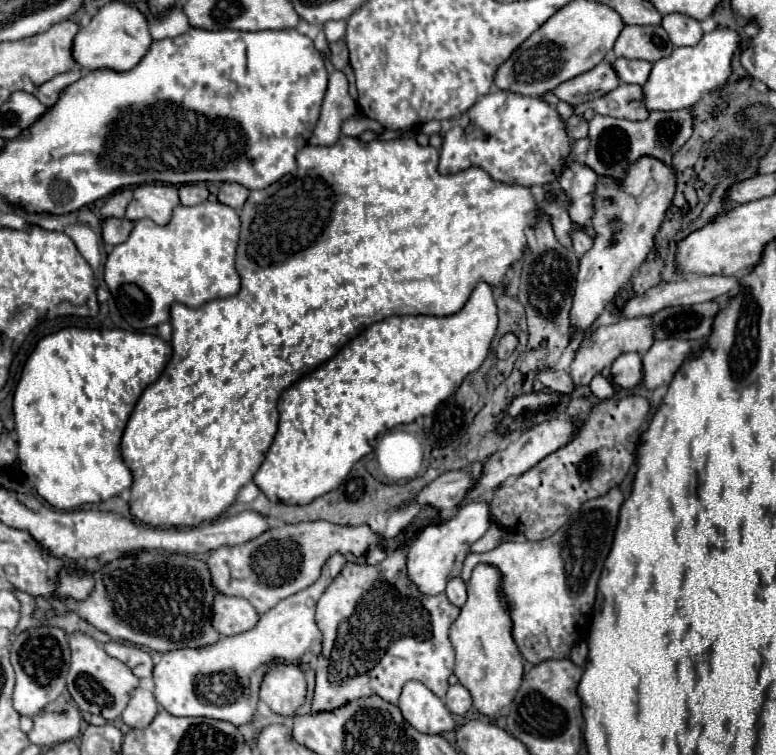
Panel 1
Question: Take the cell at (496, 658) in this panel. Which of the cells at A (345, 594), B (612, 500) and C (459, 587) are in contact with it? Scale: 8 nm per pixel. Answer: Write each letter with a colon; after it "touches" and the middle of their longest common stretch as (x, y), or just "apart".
A: touches (451, 642)
B: touches (506, 603)
C: touches (467, 595)

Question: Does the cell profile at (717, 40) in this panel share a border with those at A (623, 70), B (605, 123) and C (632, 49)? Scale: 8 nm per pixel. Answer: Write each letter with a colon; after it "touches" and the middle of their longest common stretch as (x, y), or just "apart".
A: touches (649, 74)
B: touches (670, 110)
C: touches (665, 56)

